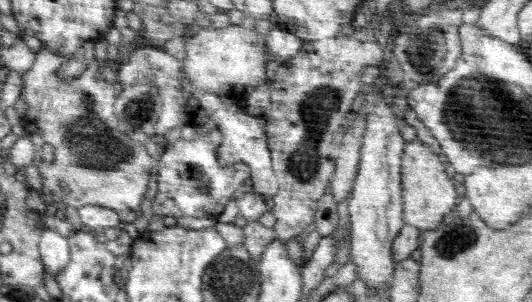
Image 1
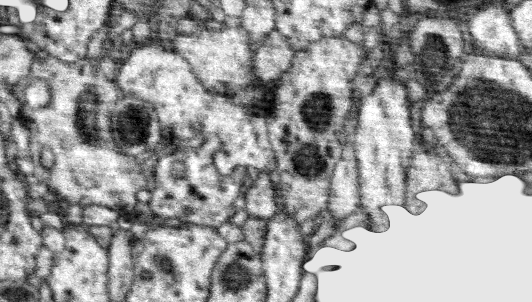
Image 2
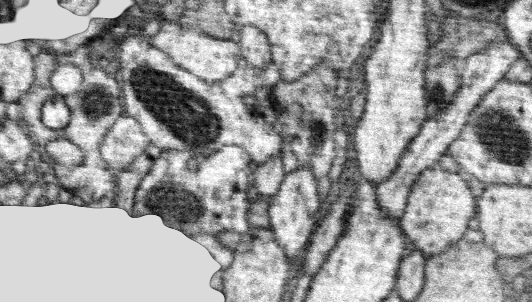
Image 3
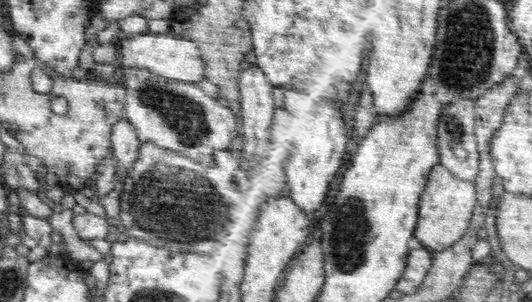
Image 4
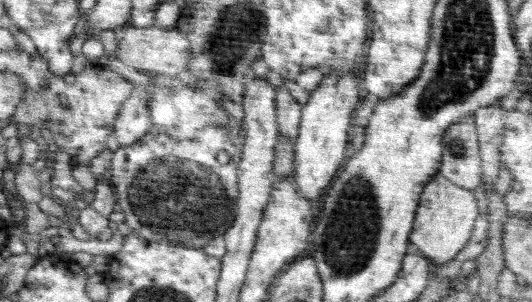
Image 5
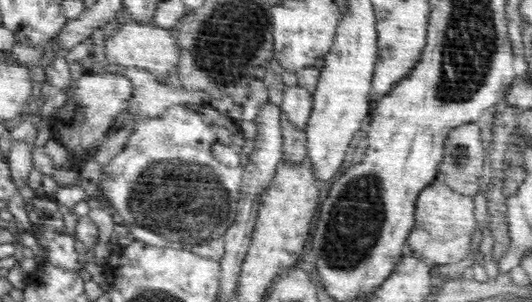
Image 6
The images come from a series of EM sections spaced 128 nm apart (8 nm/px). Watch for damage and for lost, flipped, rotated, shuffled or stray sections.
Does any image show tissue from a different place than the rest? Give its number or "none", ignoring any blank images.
none

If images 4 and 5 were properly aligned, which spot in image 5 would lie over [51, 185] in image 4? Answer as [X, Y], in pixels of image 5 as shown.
[54, 179]

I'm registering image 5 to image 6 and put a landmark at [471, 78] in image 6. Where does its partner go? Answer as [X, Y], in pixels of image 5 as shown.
[470, 81]

